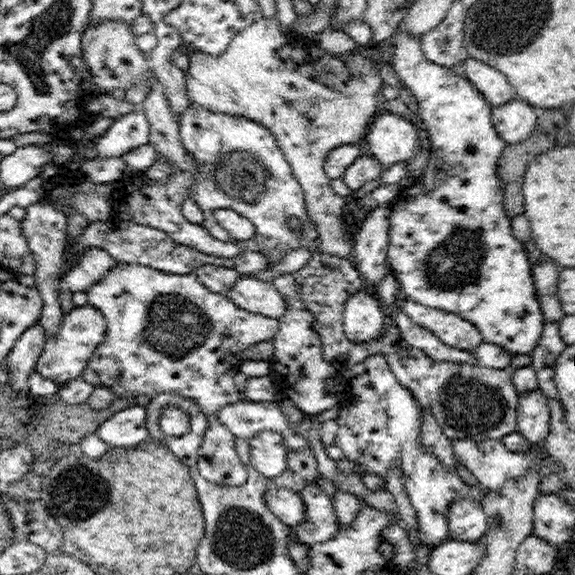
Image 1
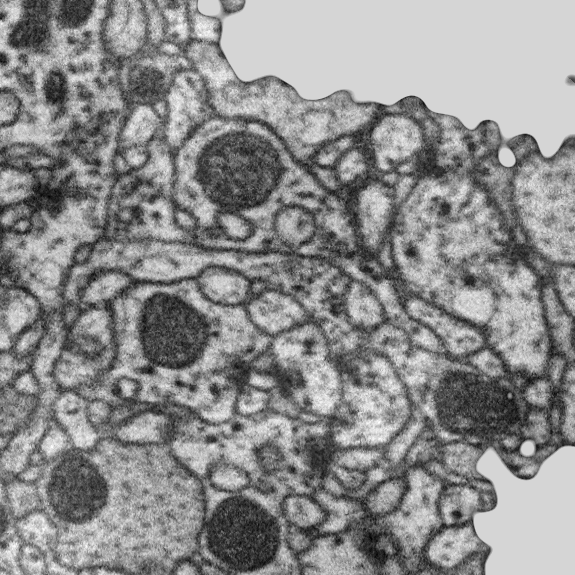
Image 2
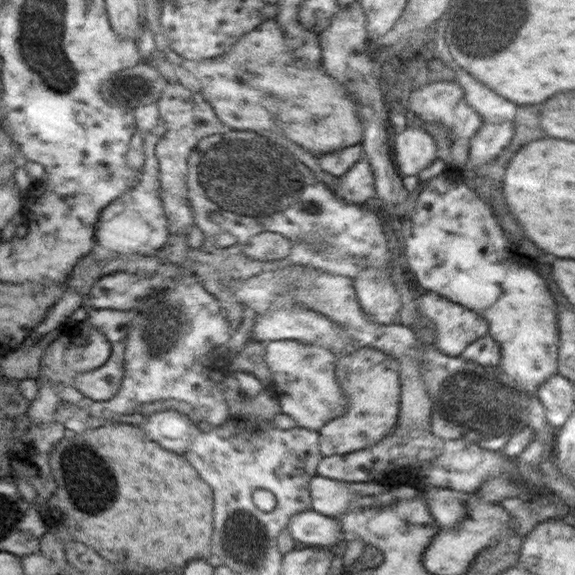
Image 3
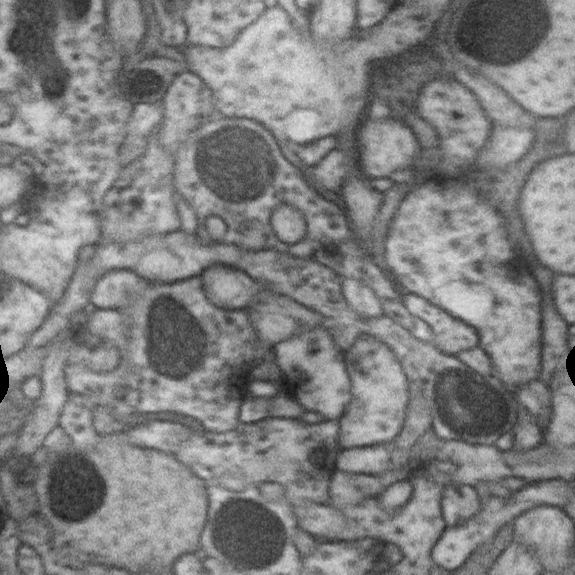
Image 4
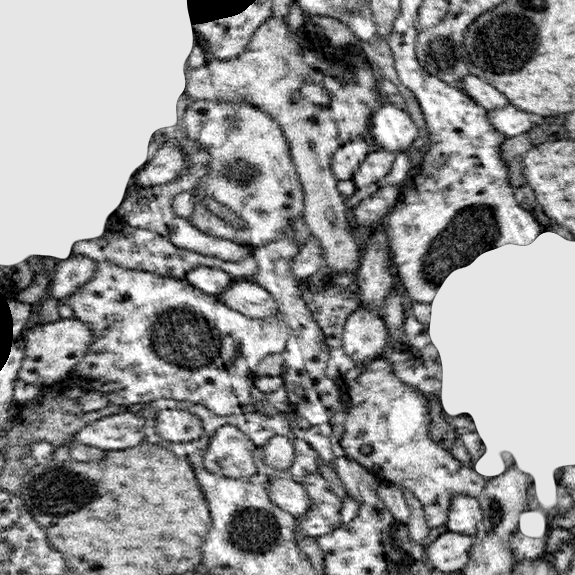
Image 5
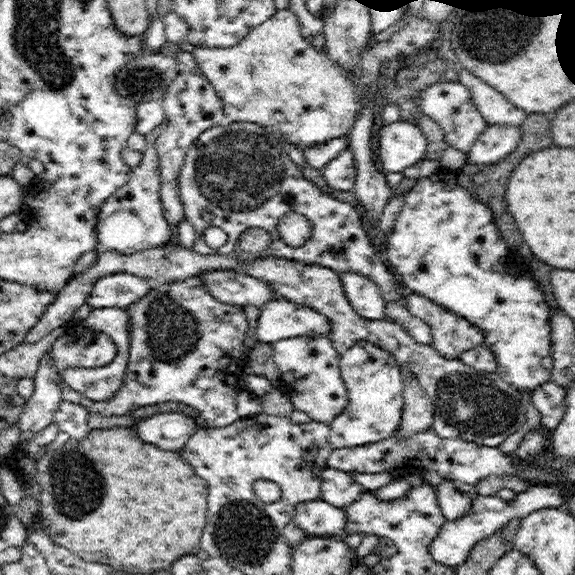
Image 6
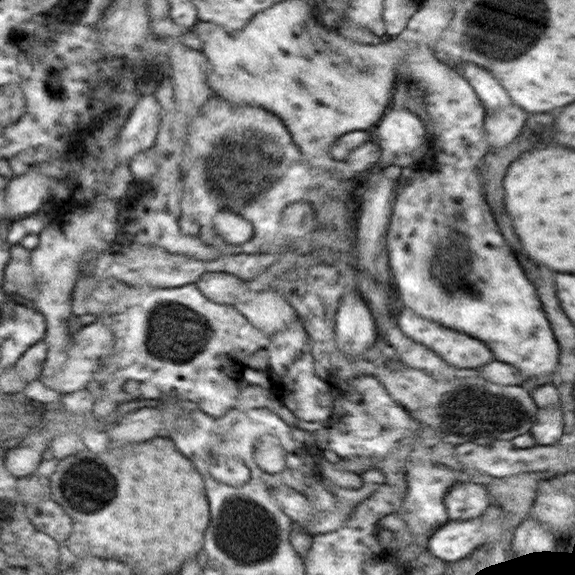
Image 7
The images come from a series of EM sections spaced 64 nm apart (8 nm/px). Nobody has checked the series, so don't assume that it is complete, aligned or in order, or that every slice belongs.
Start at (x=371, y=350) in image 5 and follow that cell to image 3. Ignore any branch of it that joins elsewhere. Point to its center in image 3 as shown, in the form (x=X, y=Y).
(x=378, y=295)

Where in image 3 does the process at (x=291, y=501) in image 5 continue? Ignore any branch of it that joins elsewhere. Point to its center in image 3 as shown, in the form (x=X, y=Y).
(x=308, y=528)

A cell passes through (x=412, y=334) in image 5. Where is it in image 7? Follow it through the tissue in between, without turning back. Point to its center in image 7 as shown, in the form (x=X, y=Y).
(x=242, y=159)

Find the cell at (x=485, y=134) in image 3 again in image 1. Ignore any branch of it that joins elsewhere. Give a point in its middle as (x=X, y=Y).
(x=516, y=122)

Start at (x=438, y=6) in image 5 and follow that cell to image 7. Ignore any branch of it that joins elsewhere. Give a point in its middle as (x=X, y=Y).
(x=323, y=84)

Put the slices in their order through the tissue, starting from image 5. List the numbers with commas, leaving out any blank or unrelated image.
5, 1, 7, 2, 4, 6, 3

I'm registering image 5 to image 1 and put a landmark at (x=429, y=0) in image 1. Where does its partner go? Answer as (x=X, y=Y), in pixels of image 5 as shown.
(x=427, y=8)

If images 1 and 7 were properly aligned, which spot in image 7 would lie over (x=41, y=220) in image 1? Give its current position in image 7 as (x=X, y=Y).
(x=52, y=248)

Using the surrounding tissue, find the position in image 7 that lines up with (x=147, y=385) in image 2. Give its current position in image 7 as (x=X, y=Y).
(x=151, y=382)

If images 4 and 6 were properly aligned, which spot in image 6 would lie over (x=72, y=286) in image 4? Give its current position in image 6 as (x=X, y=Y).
(x=67, y=288)

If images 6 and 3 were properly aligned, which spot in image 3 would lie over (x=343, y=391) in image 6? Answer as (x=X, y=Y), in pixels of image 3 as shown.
(x=335, y=397)

